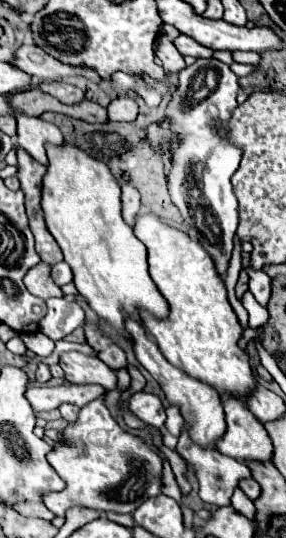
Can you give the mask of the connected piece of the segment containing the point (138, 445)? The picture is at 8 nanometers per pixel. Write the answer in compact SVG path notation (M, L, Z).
M103 397L85 405L77 421L61 431L61 439L49 451L47 461L65 481L63 491L47 493L43 499L55 517L65 517L69 507L89 507L103 515L109 511L133 513L143 501L159 495L163 487L161 455L141 437L125 431L105 407Z

